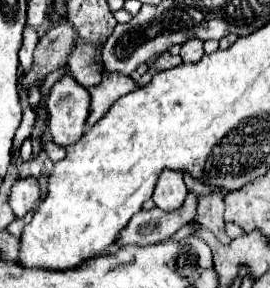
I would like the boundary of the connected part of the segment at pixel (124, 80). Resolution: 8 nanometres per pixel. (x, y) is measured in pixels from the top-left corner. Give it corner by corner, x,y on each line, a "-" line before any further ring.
104,73
102,81
94,87
90,87
90,115
86,119
86,127
92,127
96,121
100,121
108,109
126,93
136,89
136,83
132,77
122,73

